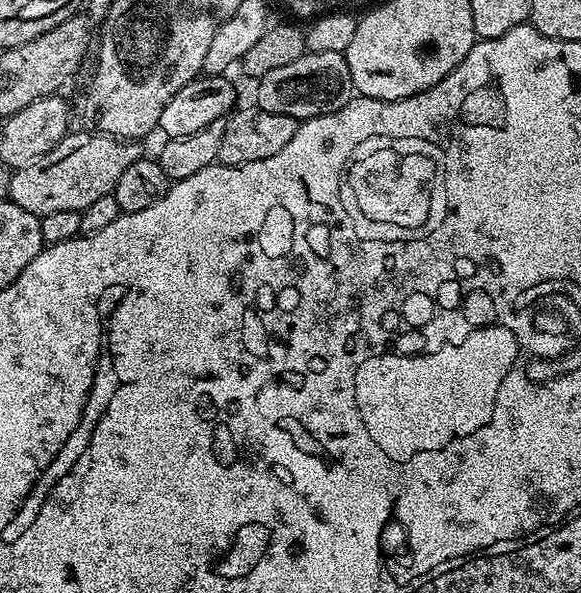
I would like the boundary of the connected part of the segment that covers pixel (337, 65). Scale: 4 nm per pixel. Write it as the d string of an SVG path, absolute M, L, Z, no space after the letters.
M310 52L303 54L301 60L285 64L285 68L273 68L265 77L258 79L255 90L254 105L265 112L281 112L293 116L296 120L316 118L329 112L345 108L357 91L353 76L349 76L349 64L346 57L337 52Z

